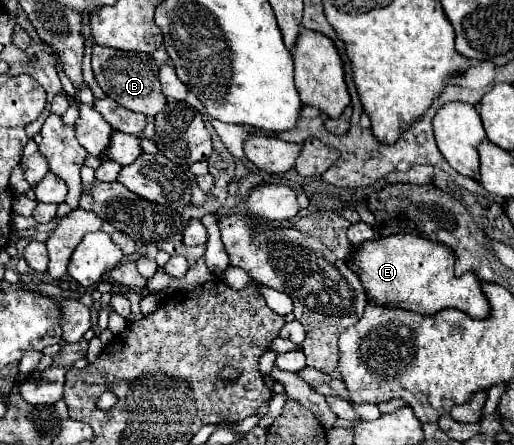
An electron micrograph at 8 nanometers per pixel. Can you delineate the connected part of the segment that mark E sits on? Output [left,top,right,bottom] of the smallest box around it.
[352,234,490,318]

